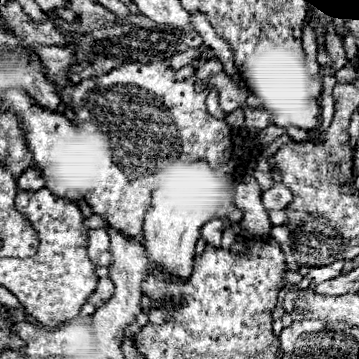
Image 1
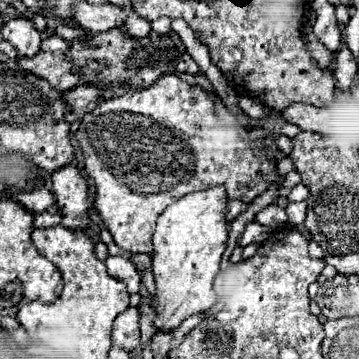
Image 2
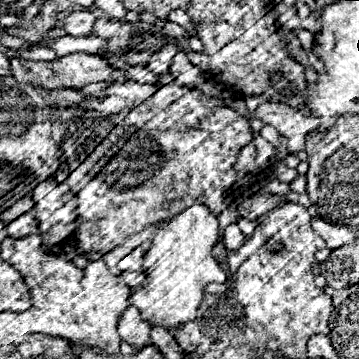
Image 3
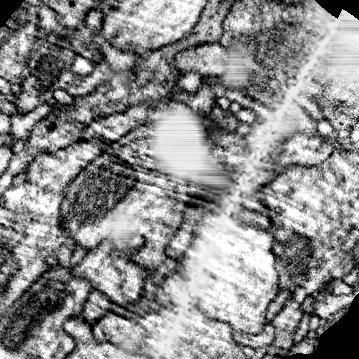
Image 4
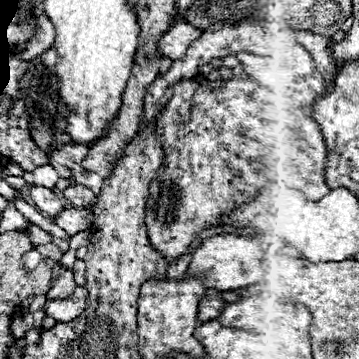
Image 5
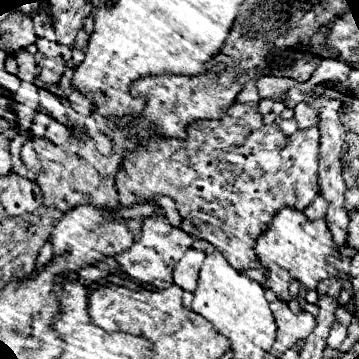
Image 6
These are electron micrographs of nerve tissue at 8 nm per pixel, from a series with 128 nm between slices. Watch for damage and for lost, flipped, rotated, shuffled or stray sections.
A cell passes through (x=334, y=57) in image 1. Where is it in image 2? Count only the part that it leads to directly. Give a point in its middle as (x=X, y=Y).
(x=326, y=29)

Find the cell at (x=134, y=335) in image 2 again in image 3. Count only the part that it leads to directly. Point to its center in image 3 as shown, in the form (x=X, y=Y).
(x=134, y=329)

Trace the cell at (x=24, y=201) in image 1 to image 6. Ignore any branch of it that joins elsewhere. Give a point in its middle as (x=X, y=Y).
(x=188, y=349)

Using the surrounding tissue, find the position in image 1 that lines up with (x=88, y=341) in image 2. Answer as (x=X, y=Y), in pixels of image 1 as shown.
(x=53, y=303)

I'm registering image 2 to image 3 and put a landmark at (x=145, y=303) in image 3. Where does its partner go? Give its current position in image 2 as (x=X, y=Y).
(x=138, y=324)

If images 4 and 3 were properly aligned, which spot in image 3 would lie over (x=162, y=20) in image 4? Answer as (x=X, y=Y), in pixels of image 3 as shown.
(x=289, y=88)

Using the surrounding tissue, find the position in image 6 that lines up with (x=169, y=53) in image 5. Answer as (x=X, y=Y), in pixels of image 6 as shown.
(x=247, y=86)

